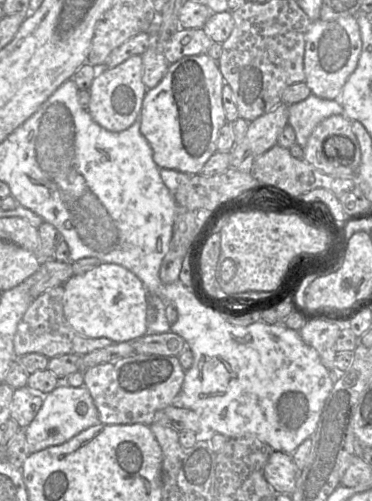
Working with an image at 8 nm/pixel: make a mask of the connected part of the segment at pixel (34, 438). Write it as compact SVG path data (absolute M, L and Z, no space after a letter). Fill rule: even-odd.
M57 386L44 395L43 403L33 421L25 428L29 454L47 447L63 444L85 429L99 424L98 411L88 389L80 387Z

